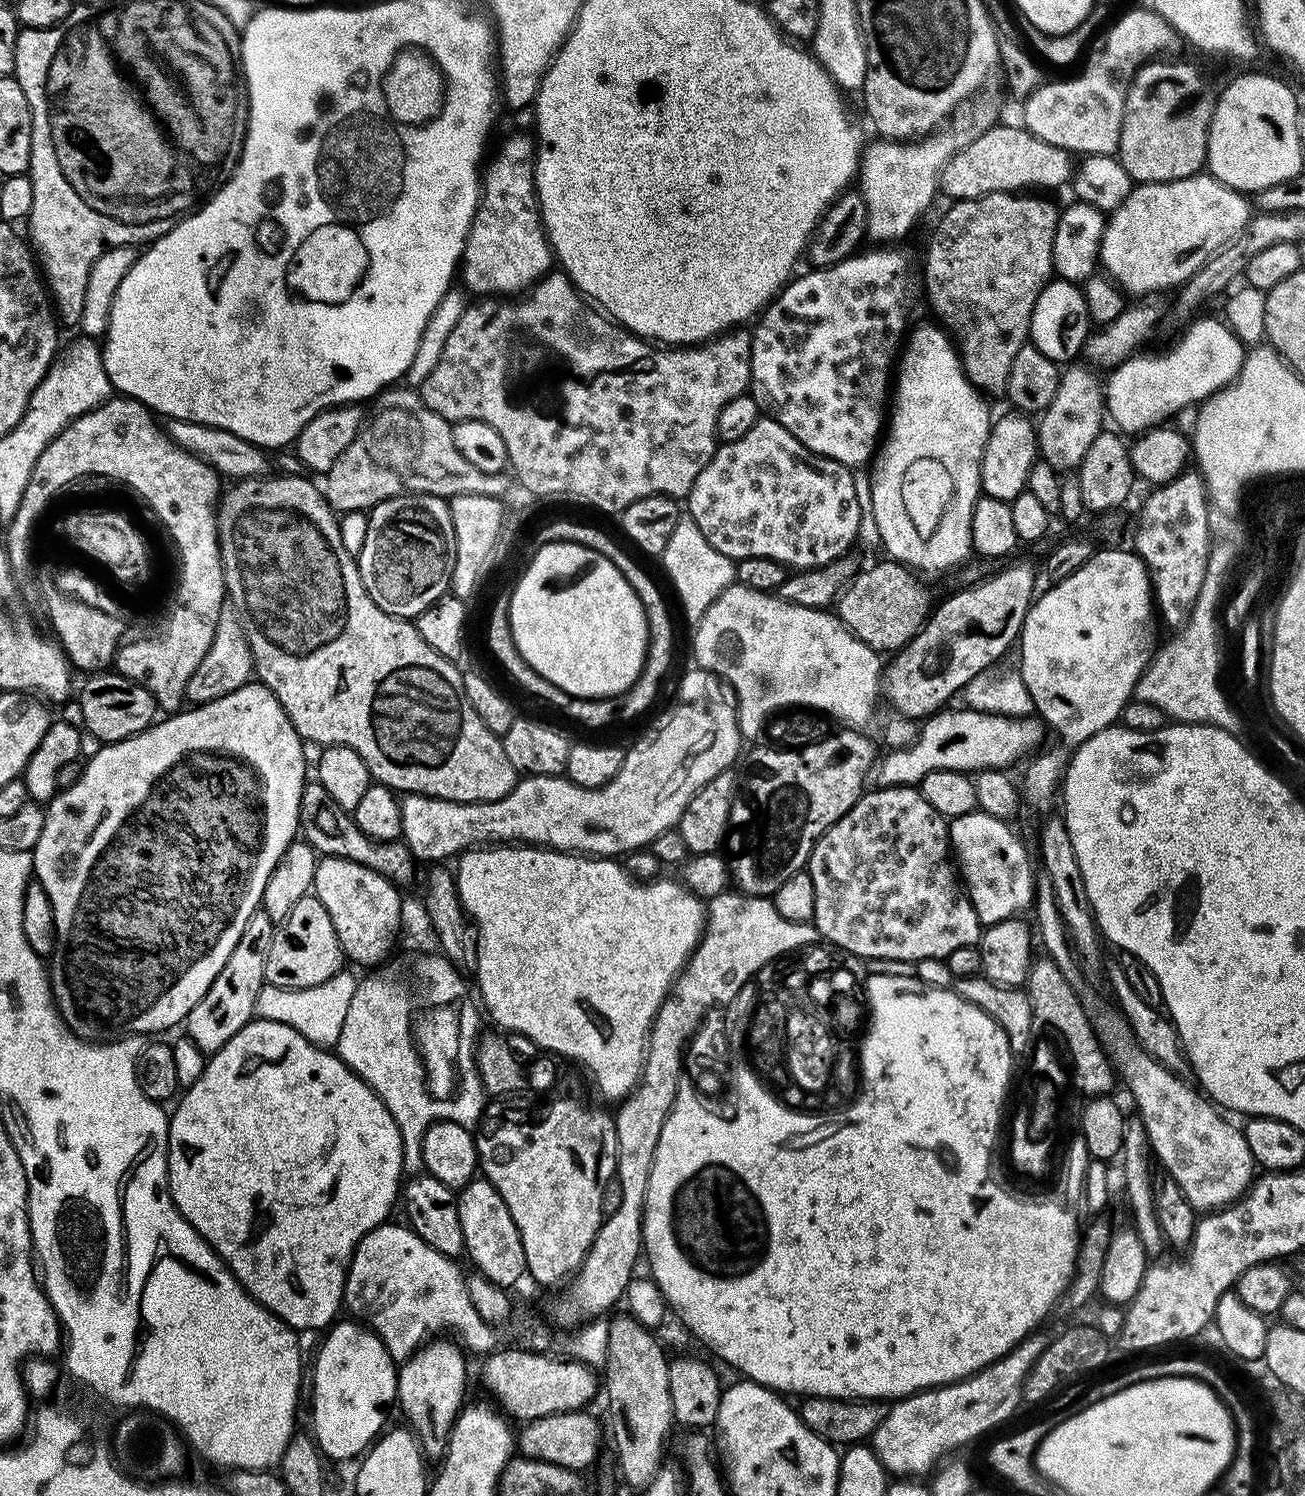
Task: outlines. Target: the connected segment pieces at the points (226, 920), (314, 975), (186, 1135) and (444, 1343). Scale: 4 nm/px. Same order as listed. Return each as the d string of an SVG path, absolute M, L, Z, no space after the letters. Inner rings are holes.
M249 682L214 702L189 709L189 712L180 710L169 715L172 716L169 720L153 723L151 728L136 736L97 747L88 765L83 765L78 782L57 791L46 804L44 825L31 851L32 871L35 883L46 890L50 906L54 906L56 942L50 957L52 998L64 1025L79 1040L111 1042L129 1034L164 1032L175 1024L183 1025L190 1010L198 1006L214 978L218 978L222 966L226 966L230 954L234 954L234 946L238 946L238 938L242 938L242 930L246 930L246 922L250 922L252 915L261 907L270 874L301 831L300 803L306 783L306 744L296 733L296 727L290 722L278 697L266 685Z
M309 894L300 899L298 906L294 906L276 928L270 942L270 954L266 957L264 979L279 988L314 988L341 971L343 964L340 963L345 960L334 922L330 922L330 914L326 914L326 906L322 906L315 894Z
M253 1018L246 1027L238 1030L238 1034L234 1034L234 1038L230 1038L230 1042L226 1042L226 1046L211 1053L204 1065L202 1078L198 1078L198 1082L194 1082L194 1086L186 1089L183 1095L179 1097L181 1100L176 1113L173 1111L168 1121L168 1189L174 1206L263 1308L270 1309L293 1330L327 1329L337 1319L336 1311L342 1308L344 1279L348 1276L352 1253L365 1234L391 1217L388 1215L396 1200L398 1204L402 1192L400 1176L404 1172L404 1139L400 1137L390 1110L386 1110L376 1091L356 1072L351 1072L335 1051L311 1044L301 1032L282 1022L259 1018Z
M432 1338L427 1341L415 1354L409 1358L409 1360L401 1363L399 1365L398 1371L396 1373L396 1400L398 1401L398 1408L404 1411L404 1416L407 1423L410 1425L413 1432L415 1432L418 1439L420 1439L420 1444L424 1447L424 1455L429 1461L436 1460L435 1462L443 1461L444 1453L448 1451L448 1440L452 1436L452 1427L456 1425L456 1419L460 1416L460 1409L465 1407L466 1399L464 1400L464 1391L468 1388L468 1364L464 1361L464 1356L466 1357L466 1352L463 1347L455 1339L452 1340L440 1340L444 1338Z

